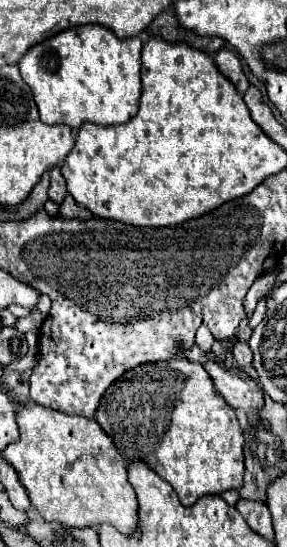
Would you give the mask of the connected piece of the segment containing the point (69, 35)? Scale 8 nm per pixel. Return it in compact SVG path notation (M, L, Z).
M102 26L68 28L30 48L18 62L24 82L32 88L40 118L78 130L84 122L124 124L138 112L142 40L118 38Z

